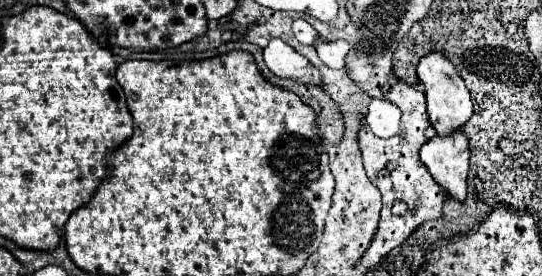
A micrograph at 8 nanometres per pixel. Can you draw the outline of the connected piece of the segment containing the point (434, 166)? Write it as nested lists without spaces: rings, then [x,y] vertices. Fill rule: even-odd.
[[[463,130],[451,136],[435,136],[425,142],[419,152],[421,162],[429,168],[429,174],[447,194],[459,202],[467,196],[467,172],[469,172],[469,140]]]

